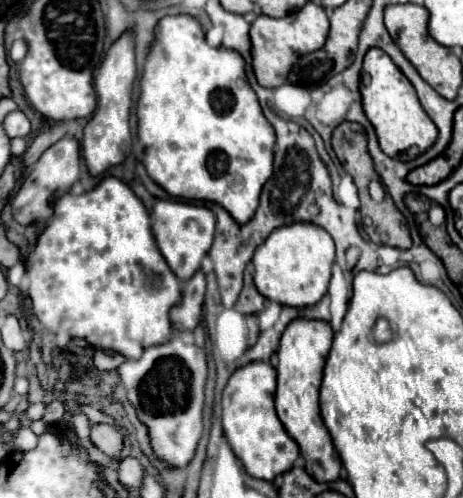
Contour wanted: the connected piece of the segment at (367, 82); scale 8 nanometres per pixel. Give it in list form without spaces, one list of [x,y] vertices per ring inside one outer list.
[[[372,48],[364,56],[360,70],[360,94],[364,114],[374,126],[378,144],[384,154],[390,158],[398,156],[402,160],[412,160],[434,144],[438,136],[436,124],[424,114],[424,108],[420,106],[420,100],[416,98],[408,78],[400,74],[400,68],[380,48]]]

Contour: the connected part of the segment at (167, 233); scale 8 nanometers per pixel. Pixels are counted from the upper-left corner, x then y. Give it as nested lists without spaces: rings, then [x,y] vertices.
[[[156,200],[152,210],[152,230],[160,252],[164,254],[168,266],[178,276],[178,280],[188,280],[200,268],[202,258],[208,254],[214,238],[214,214],[206,206],[172,202],[172,200]]]

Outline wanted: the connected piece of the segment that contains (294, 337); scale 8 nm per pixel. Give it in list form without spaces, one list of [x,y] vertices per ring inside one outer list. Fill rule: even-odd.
[[[294,320],[282,334],[278,348],[278,390],[276,390],[276,412],[286,432],[296,440],[300,454],[306,462],[306,472],[316,482],[334,482],[340,478],[342,462],[334,448],[334,442],[320,418],[318,394],[324,374],[324,362],[332,348],[332,328],[322,320]]]

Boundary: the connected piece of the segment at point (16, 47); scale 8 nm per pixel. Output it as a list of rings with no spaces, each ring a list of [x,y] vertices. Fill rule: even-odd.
[[[16,40],[16,42],[12,44],[12,48],[8,50],[8,56],[10,56],[14,62],[20,62],[20,60],[24,60],[26,52],[28,52],[28,44],[26,44],[24,40]]]

